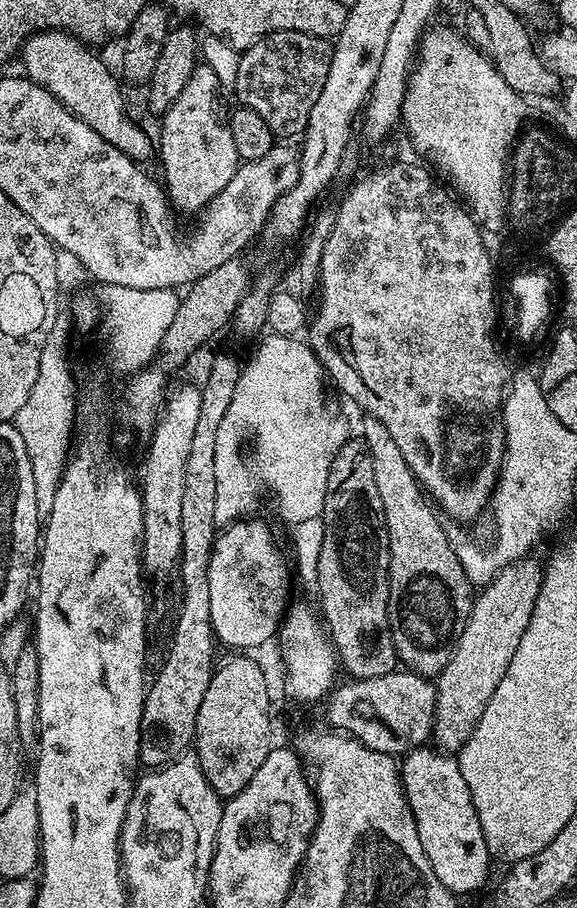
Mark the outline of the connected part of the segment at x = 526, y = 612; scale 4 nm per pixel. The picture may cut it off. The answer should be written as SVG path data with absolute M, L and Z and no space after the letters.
M532 559L514 560L511 564L503 565L492 577L492 581L483 585L473 599L466 630L462 630L462 638L458 638L450 662L446 662L446 666L435 681L436 713L431 739L441 752L456 754L464 747L478 718L482 718L482 710L486 710L486 702L490 702L494 690L498 690L498 682L502 682L502 674L506 674L506 666L510 666L510 658L514 658L514 650L518 650L518 642L522 642L522 634L526 634L526 626L530 626L530 618L534 614L536 599L544 581L545 569L543 563L539 564Z

